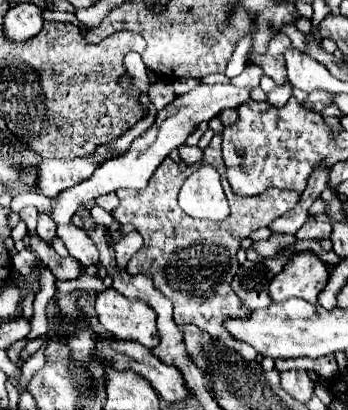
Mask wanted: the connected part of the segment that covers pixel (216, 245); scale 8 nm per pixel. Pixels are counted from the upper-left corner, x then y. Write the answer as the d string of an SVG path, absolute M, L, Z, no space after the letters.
M215 134L211 138L209 146L205 148L201 164L209 164L221 174L221 184L231 206L231 214L223 222L195 220L179 208L177 204L179 188L193 170L183 172L179 164L175 164L171 158L165 158L161 162L161 166L151 176L147 188L117 190L119 206L117 210L113 210L115 220L133 224L143 236L143 248L137 254L133 254L133 258L127 264L127 272L151 274L155 288L167 300L171 300L173 318L177 324L183 322L197 324L199 328L207 330L213 338L219 338L227 348L245 354L247 360L253 360L257 356L255 348L239 342L237 338L231 338L231 334L223 330L223 320L243 318L249 314L249 310L243 306L243 302L231 288L231 280L237 274L237 250L241 248L243 238L249 238L263 226L271 226L275 218L295 208L295 204L299 202L299 192L267 188L263 194L251 198L233 194L225 176L225 162L221 158L221 134Z

